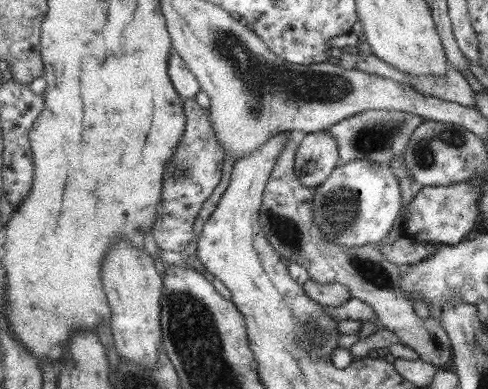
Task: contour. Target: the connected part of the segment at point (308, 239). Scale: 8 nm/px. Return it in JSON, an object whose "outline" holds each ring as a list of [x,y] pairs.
{"outline":[[[289,138],[284,152],[277,157],[273,165],[268,184],[261,198],[260,216],[257,222],[267,235],[269,246],[287,262],[296,262],[302,266],[308,279],[319,284],[339,283],[348,293],[373,309],[378,326],[383,326],[398,337],[401,344],[419,355],[418,361],[431,363],[441,370],[451,357],[447,332],[433,318],[420,318],[400,287],[401,273],[406,265],[396,265],[385,259],[380,252],[380,243],[365,246],[339,246],[329,242],[321,234],[320,227],[313,222],[313,197],[315,187],[300,182],[295,171],[295,150],[297,144]]]}

